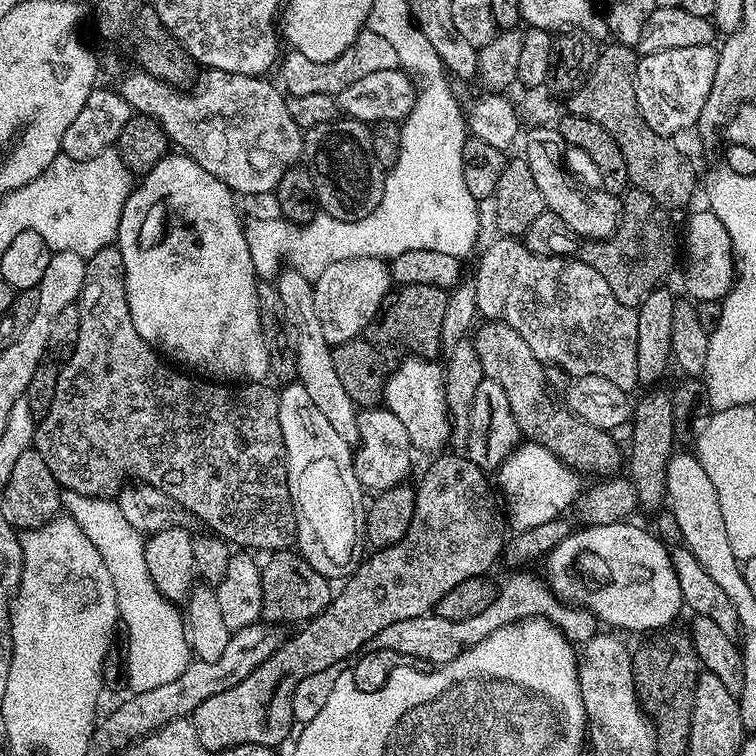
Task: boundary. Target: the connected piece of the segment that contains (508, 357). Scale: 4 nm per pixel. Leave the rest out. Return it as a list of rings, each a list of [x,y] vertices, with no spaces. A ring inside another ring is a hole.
[[[490,320],[481,323],[475,329],[472,345],[474,350],[478,350],[478,362],[482,362],[485,377],[498,382],[498,386],[502,386],[502,391],[506,393],[506,399],[510,401],[510,410],[514,414],[514,422],[518,422],[521,437],[525,441],[542,445],[576,473],[589,472],[592,476],[600,476],[596,478],[608,478],[615,473],[612,471],[620,464],[620,448],[616,445],[615,435],[598,426],[590,426],[590,422],[575,416],[567,403],[562,402],[561,397],[560,400],[556,397],[559,395],[548,383],[545,365],[536,357],[534,350],[530,350],[530,346],[522,342],[522,334],[518,334],[518,330],[510,330],[510,326],[506,326],[501,320]]]

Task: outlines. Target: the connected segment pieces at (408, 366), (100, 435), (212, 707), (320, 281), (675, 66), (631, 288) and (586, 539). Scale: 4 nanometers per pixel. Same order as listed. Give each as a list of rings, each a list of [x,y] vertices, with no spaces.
[[[405,358],[392,369],[392,375],[384,383],[383,403],[392,411],[394,418],[398,418],[398,422],[402,422],[402,426],[406,426],[406,434],[410,434],[410,442],[417,453],[440,454],[450,444],[452,422],[448,418],[448,399],[444,393],[446,372],[441,365],[439,368],[436,363],[437,361],[432,358]]]
[[[119,247],[103,248],[98,250],[98,254],[87,257],[86,278],[80,291],[78,307],[80,310],[78,314],[78,346],[74,346],[74,354],[70,354],[67,360],[63,361],[61,368],[64,369],[56,376],[56,385],[52,388],[52,401],[48,404],[48,413],[44,417],[39,417],[38,427],[35,429],[34,447],[42,454],[46,466],[50,466],[50,474],[54,474],[61,489],[87,496],[112,498],[120,492],[125,483],[123,480],[127,475],[136,476],[140,479],[137,481],[164,491],[175,502],[180,503],[187,513],[195,519],[197,516],[208,527],[205,529],[211,530],[229,545],[239,546],[244,550],[265,548],[265,553],[268,554],[287,549],[296,539],[296,515],[292,509],[292,495],[288,489],[288,463],[286,462],[284,435],[282,426],[278,422],[279,395],[275,391],[271,392],[270,389],[264,388],[268,386],[260,382],[248,382],[243,386],[229,386],[224,382],[209,382],[204,378],[193,378],[165,363],[158,355],[157,349],[146,343],[142,334],[138,334],[138,330],[134,330],[134,322],[130,318],[130,306],[126,298],[124,263]]]
[[[440,454],[424,472],[420,484],[415,485],[416,501],[414,502],[414,518],[410,518],[410,530],[394,546],[377,548],[367,558],[360,561],[360,567],[343,581],[344,589],[333,595],[332,601],[313,620],[307,621],[292,637],[285,639],[280,647],[266,658],[238,686],[230,686],[230,690],[222,690],[222,694],[214,694],[214,698],[206,698],[202,706],[198,706],[190,719],[198,734],[198,742],[206,746],[209,753],[215,754],[226,746],[242,746],[257,744],[275,749],[288,735],[294,732],[292,718],[292,699],[294,690],[302,678],[310,678],[310,674],[318,674],[318,670],[326,670],[343,665],[343,660],[351,652],[367,649],[374,637],[382,634],[386,626],[394,622],[406,622],[410,618],[429,615],[438,602],[458,582],[466,582],[466,578],[475,576],[487,577],[488,572],[501,559],[506,543],[505,525],[502,522],[502,512],[498,500],[492,497],[494,488],[488,485],[485,469],[469,460],[467,455]]]
[[[350,258],[346,262],[326,266],[312,285],[314,310],[318,313],[318,322],[322,322],[326,342],[335,346],[354,339],[379,314],[384,298],[392,287],[392,273],[383,259]]]
[[[682,46],[674,50],[662,50],[649,56],[640,56],[636,65],[634,94],[641,118],[654,130],[654,134],[676,138],[679,132],[695,125],[702,114],[702,106],[714,86],[716,69],[715,47]]]
[[[632,190],[623,197],[620,224],[614,235],[608,237],[607,240],[585,240],[576,236],[566,226],[566,222],[562,222],[562,218],[558,218],[558,214],[546,210],[542,214],[538,214],[538,218],[531,224],[530,230],[524,232],[522,242],[531,252],[539,256],[566,256],[586,262],[586,266],[598,270],[598,274],[602,274],[602,278],[606,278],[606,286],[610,286],[610,290],[614,290],[614,298],[618,298],[618,302],[637,309],[655,288],[661,287],[667,281],[664,279],[671,274],[672,267],[675,264],[677,267],[678,232],[672,229],[672,220],[668,216],[671,216],[669,209],[654,202],[654,198],[650,198],[650,194]]]
[[[625,522],[622,524],[607,524],[606,526],[598,526],[597,524],[590,524],[581,527],[579,530],[573,530],[562,542],[558,542],[558,546],[554,546],[554,550],[549,552],[546,557],[546,565],[548,564],[548,576],[546,575],[546,584],[557,601],[567,603],[572,606],[579,606],[583,611],[595,616],[601,625],[609,624],[609,629],[620,630],[616,628],[625,628],[628,632],[648,632],[646,634],[655,633],[657,630],[664,630],[669,627],[679,612],[682,612],[682,605],[684,599],[682,598],[682,590],[678,586],[678,574],[674,574],[674,566],[672,565],[672,554],[670,548],[660,541],[659,537],[648,532],[644,528],[639,528],[633,522]]]

